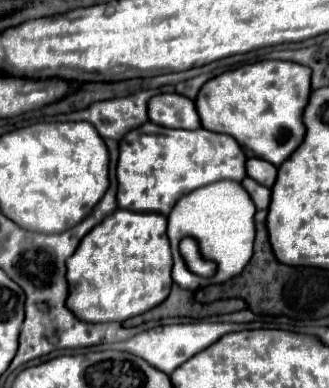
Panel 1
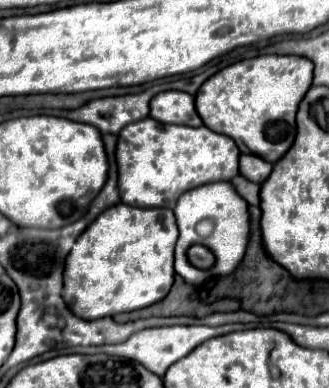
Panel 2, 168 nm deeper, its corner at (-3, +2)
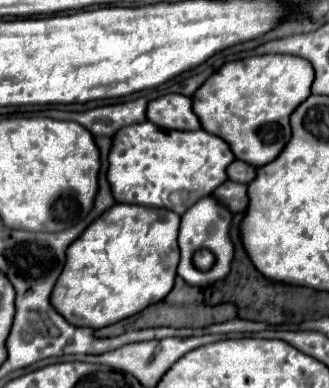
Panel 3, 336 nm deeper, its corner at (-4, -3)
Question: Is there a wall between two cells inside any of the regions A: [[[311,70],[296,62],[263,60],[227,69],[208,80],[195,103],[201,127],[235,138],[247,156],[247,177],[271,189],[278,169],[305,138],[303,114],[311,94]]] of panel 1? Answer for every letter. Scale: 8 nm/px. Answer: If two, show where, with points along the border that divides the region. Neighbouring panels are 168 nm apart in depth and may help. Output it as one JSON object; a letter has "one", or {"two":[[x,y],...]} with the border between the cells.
{"A":{"two":[[247,159],[252,156],[260,157],[277,166]]}}

